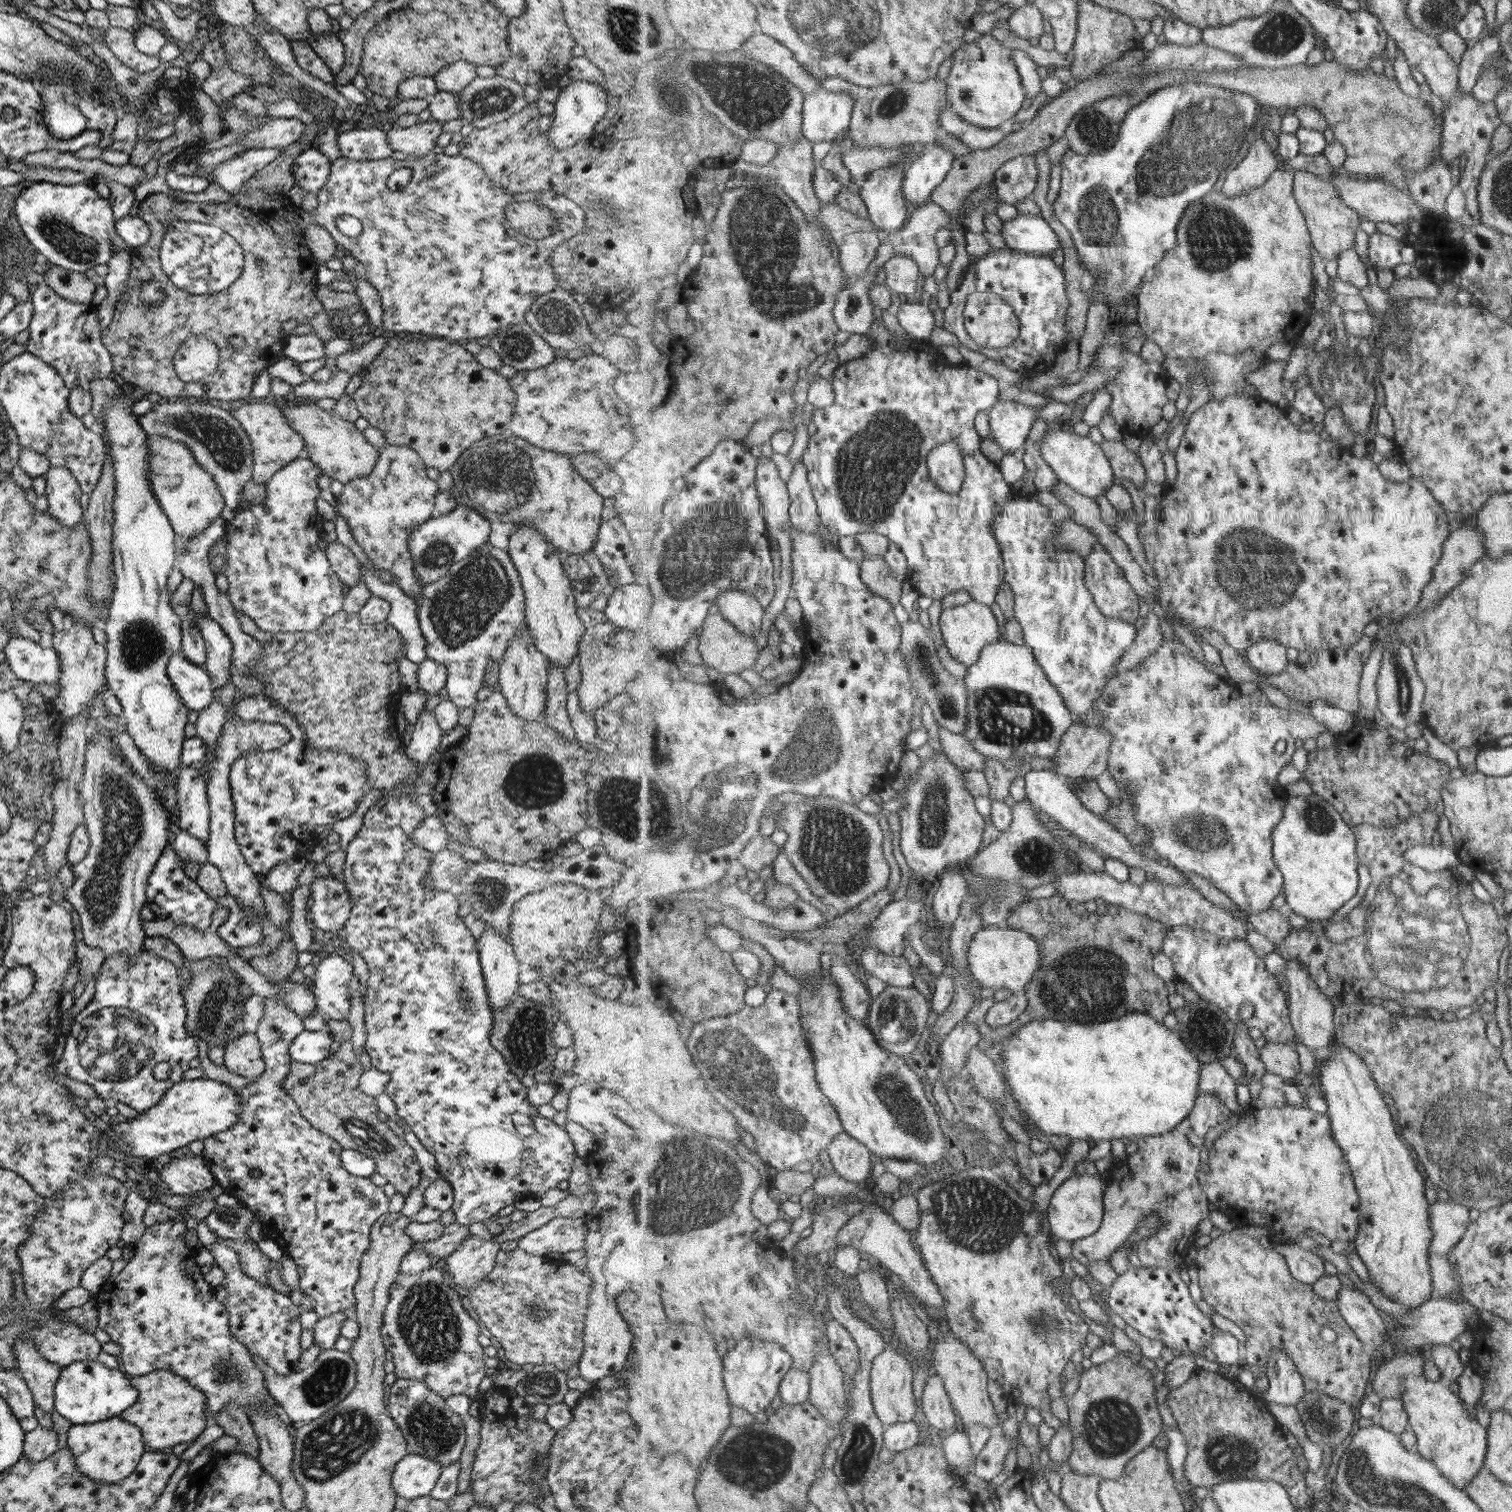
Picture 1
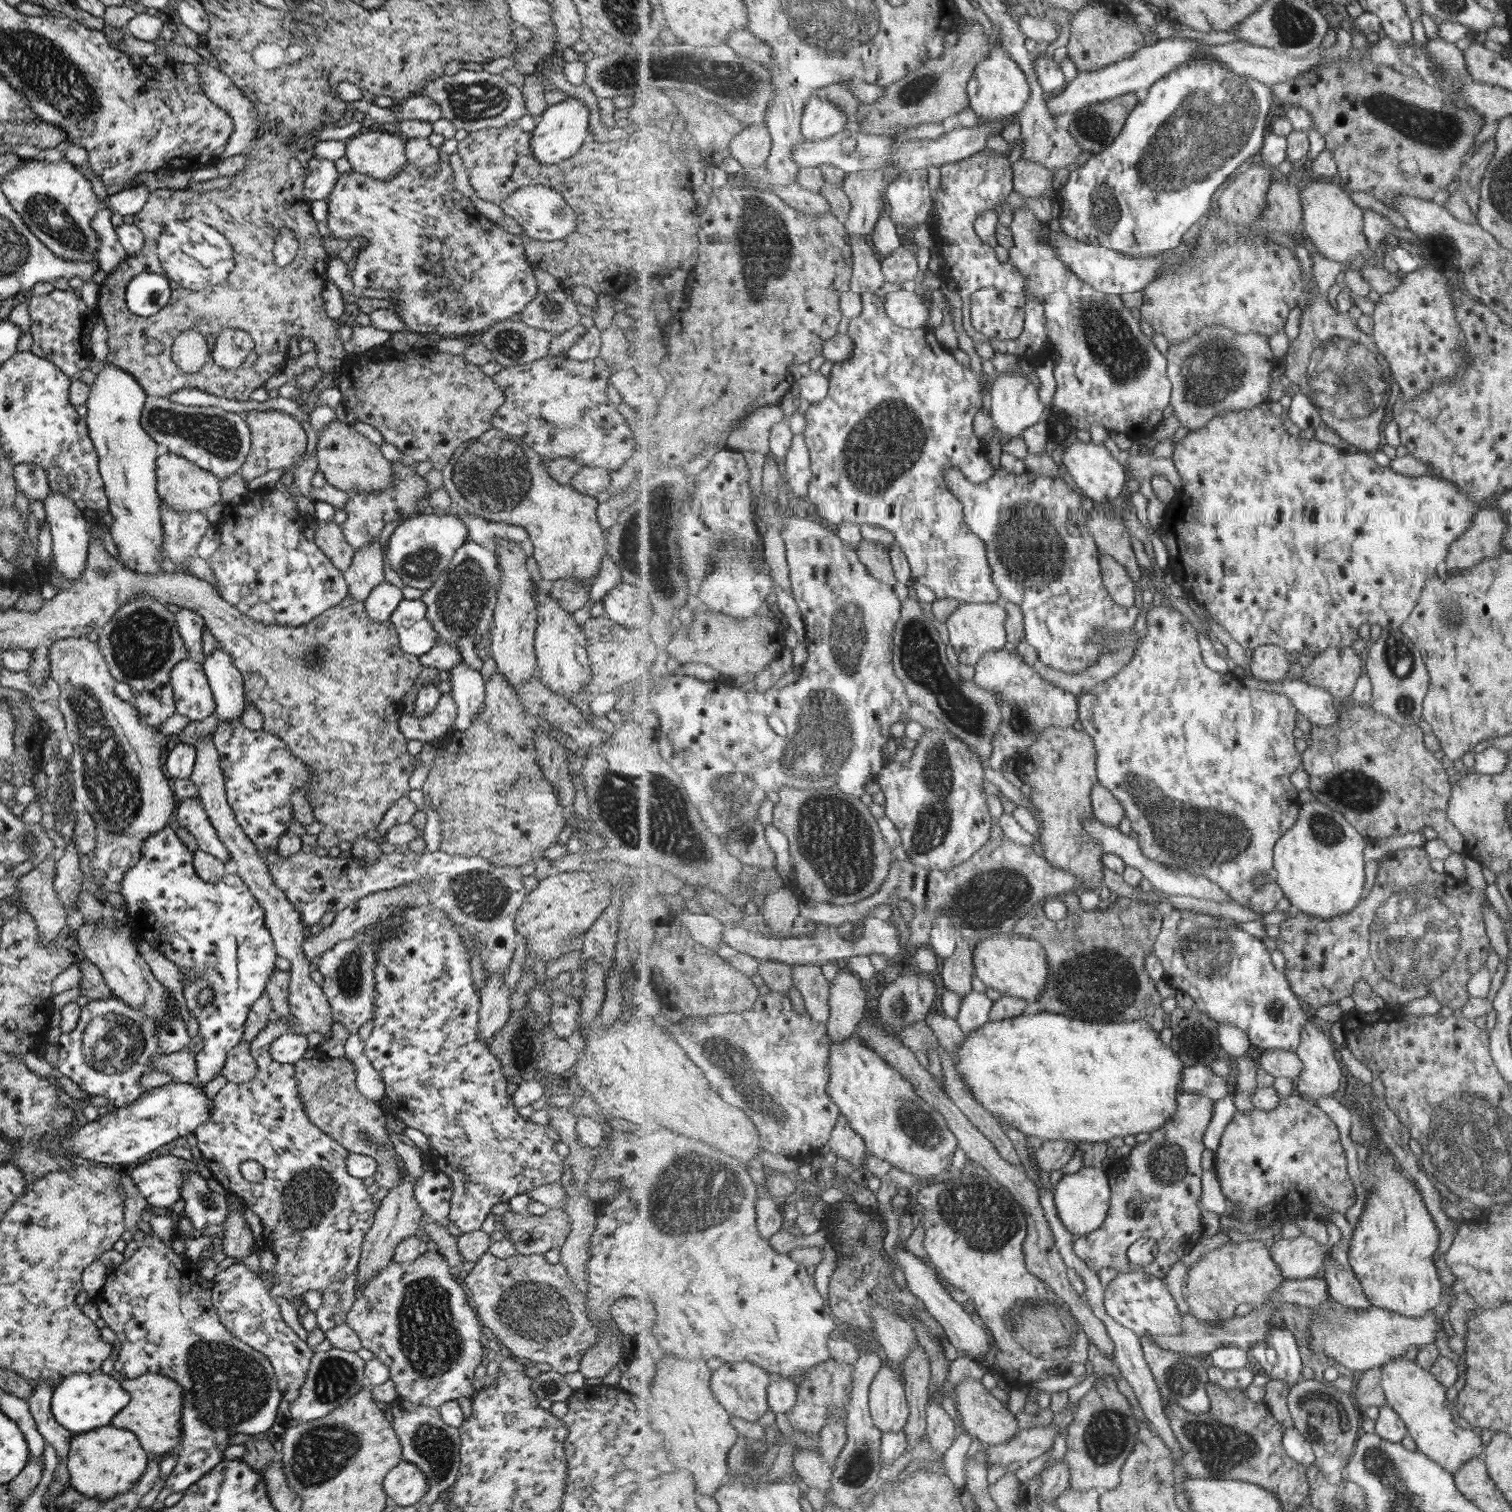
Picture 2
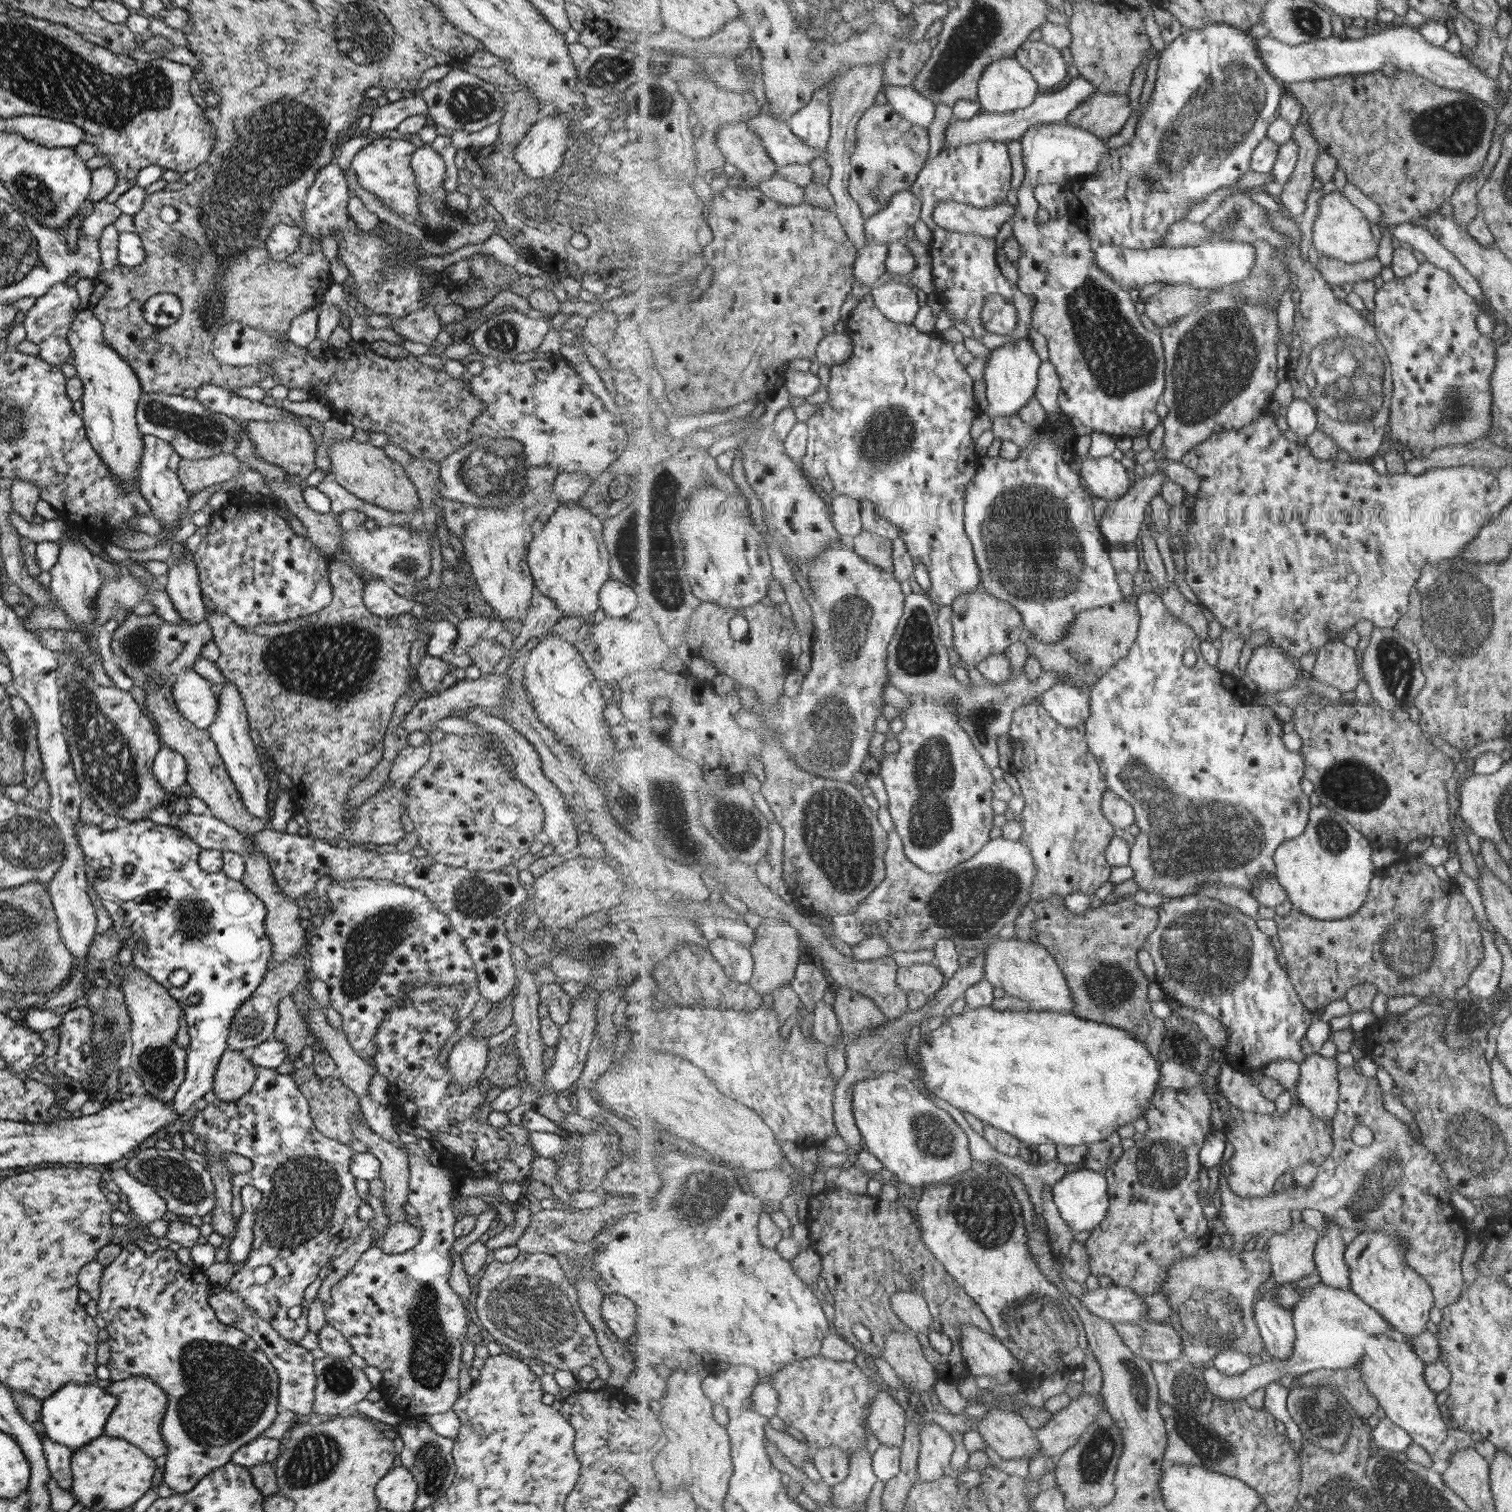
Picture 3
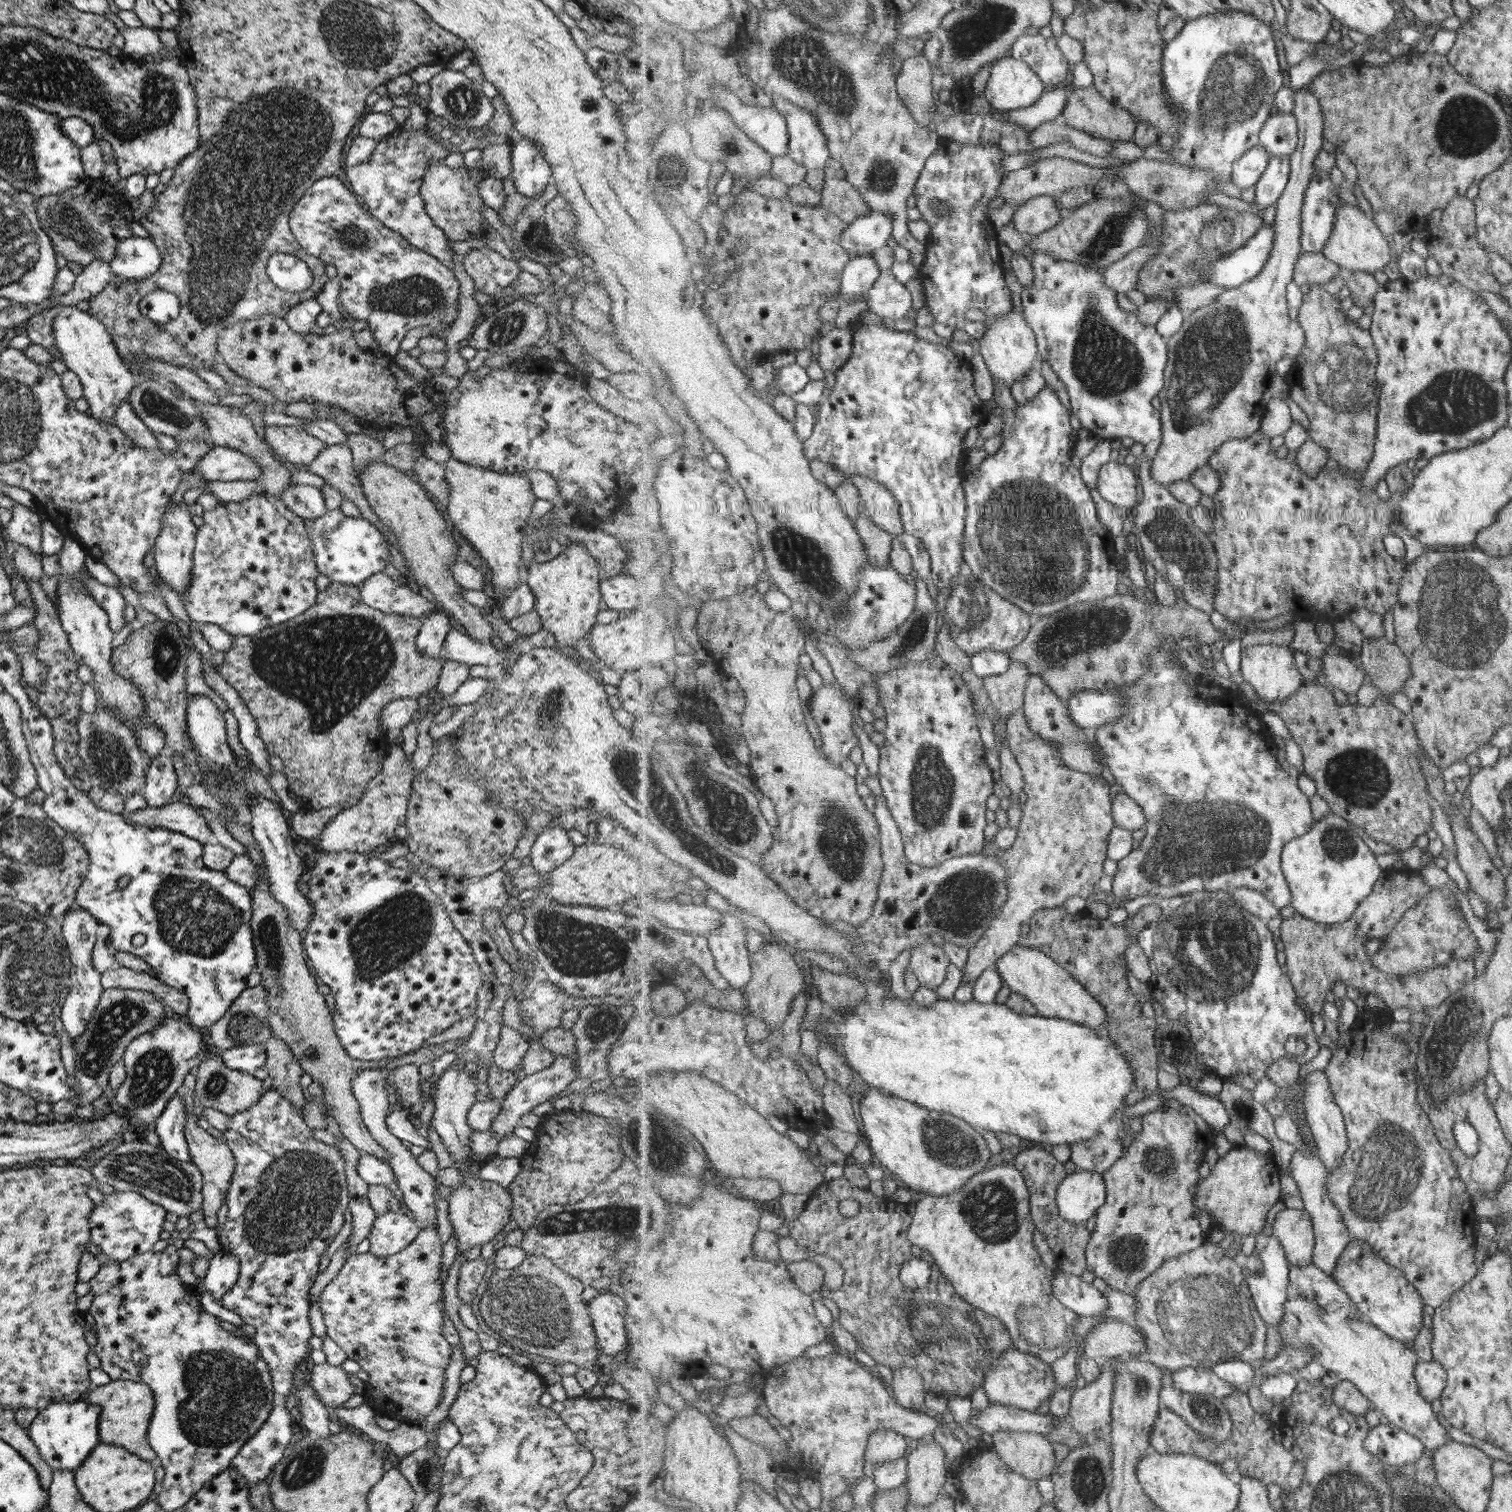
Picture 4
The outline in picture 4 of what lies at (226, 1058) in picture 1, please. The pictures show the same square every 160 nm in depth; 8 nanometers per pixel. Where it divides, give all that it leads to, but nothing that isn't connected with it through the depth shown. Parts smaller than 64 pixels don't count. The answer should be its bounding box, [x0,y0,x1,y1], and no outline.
[193,1052,266,1115]

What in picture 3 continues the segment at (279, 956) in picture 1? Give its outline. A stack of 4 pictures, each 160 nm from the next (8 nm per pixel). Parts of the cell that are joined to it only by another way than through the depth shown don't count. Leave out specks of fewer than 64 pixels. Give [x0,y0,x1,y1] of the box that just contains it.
[271,995,308,1064]

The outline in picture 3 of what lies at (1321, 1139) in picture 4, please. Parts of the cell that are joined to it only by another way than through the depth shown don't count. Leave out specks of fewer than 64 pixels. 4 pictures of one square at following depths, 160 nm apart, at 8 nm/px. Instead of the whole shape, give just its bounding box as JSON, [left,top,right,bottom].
[1295,1054,1343,1122]

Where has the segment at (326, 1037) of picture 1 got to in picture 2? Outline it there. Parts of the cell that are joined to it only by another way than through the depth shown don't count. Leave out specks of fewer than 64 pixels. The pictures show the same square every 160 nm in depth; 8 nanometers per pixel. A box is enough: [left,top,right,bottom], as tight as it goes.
[267,1032,307,1066]

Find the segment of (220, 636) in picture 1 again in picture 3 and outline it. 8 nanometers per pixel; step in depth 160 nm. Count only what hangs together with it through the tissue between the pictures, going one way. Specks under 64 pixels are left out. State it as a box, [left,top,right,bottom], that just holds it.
[207,681,271,825]

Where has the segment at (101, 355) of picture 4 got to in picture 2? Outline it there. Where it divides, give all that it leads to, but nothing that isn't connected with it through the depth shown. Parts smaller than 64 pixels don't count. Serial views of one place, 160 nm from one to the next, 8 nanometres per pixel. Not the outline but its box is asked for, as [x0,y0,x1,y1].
[84,360,164,575]

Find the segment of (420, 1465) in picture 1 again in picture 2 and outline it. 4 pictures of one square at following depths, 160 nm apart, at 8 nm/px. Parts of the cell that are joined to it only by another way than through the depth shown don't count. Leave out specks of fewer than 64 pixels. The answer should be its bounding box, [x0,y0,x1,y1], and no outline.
[382,1460,428,1507]

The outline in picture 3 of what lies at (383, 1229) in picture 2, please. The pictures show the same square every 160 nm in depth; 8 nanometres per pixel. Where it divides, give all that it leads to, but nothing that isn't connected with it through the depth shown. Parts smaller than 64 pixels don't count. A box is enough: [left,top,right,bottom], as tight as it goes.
[349,1117,409,1229]

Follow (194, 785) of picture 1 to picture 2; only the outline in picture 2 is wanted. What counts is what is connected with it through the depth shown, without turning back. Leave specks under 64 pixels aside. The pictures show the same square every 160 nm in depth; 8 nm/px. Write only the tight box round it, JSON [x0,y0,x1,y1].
[174,798,231,867]

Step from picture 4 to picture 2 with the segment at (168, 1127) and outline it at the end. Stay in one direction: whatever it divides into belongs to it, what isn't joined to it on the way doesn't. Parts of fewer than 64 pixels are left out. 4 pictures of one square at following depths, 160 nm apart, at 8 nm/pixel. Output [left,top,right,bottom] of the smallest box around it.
[118,826,277,1088]

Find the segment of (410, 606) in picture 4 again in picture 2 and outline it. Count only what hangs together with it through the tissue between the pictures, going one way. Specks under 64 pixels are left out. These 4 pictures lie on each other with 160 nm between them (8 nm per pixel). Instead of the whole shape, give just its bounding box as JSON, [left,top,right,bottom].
[362,582,402,622]

